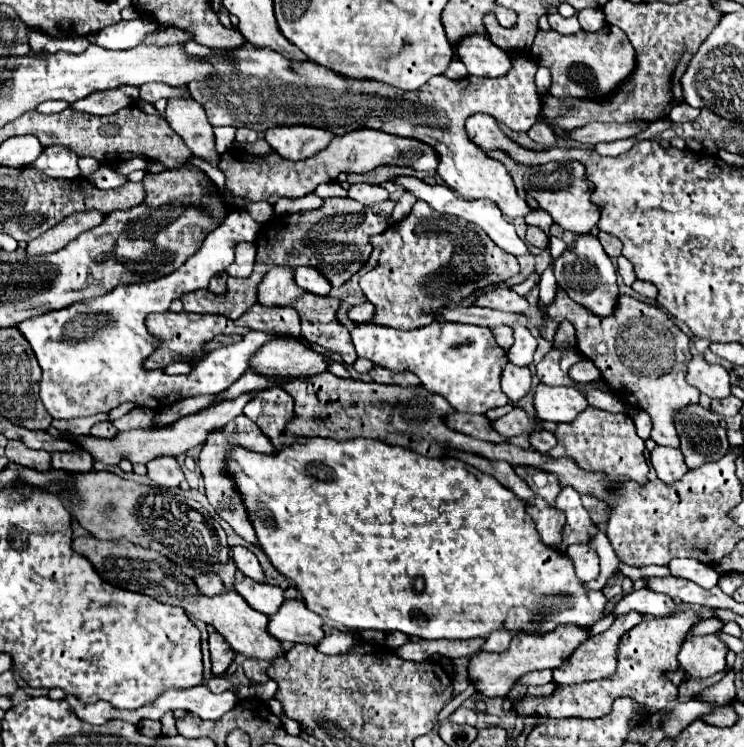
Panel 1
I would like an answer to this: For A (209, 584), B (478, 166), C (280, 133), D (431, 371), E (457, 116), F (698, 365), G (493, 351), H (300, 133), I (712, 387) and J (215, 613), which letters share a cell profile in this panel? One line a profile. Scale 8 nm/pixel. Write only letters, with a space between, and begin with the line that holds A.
A
B E
C H
D G
F I
J

